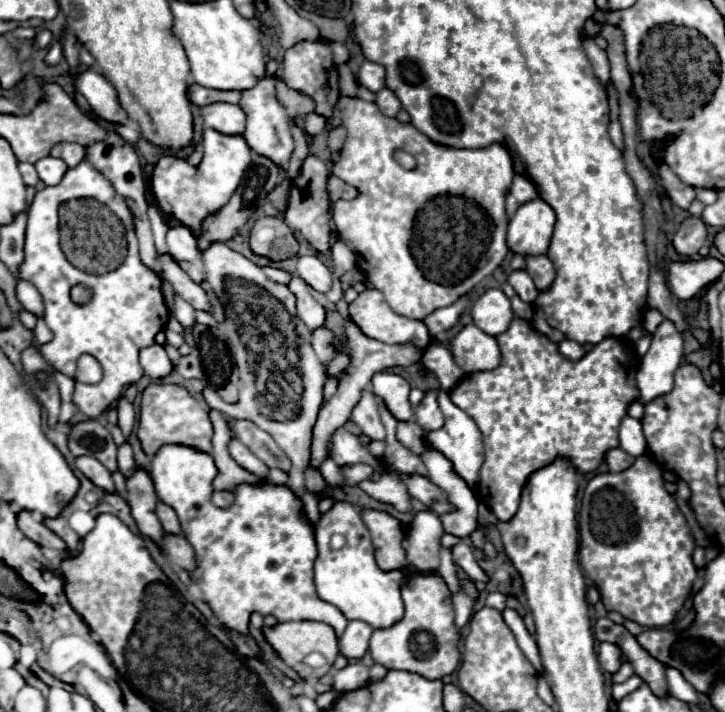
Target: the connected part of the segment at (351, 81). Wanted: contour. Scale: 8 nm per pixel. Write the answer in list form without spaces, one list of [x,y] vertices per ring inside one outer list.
[[[339,65],[337,73],[339,73],[339,91],[341,91],[341,95],[355,97],[357,95],[357,79],[353,77],[351,69],[347,65]]]

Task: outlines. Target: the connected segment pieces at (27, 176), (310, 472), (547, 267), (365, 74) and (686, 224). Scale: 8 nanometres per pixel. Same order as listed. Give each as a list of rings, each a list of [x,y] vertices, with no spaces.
[[[19,163],[19,171],[23,175],[25,185],[33,185],[35,187],[39,183],[39,175],[37,175],[35,165],[31,165],[31,163]]]
[[[307,467],[305,469],[305,487],[311,491],[311,493],[321,493],[325,489],[325,479],[323,475],[319,473],[317,467]]]
[[[525,255],[525,261],[527,261],[525,271],[531,275],[535,285],[539,289],[547,289],[555,279],[555,269],[551,259],[547,255]]]
[[[365,61],[359,69],[359,75],[357,75],[359,83],[365,85],[369,91],[377,93],[379,89],[385,87],[385,67],[377,65],[377,63],[371,63],[371,61]]]
[[[687,217],[673,237],[673,245],[681,255],[695,255],[707,239],[707,225],[701,217]]]

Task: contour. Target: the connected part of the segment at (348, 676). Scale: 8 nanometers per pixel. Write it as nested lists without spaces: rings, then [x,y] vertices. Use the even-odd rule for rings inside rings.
[[[351,663],[333,675],[333,689],[339,693],[353,691],[357,687],[363,687],[369,683],[369,669],[361,663]]]

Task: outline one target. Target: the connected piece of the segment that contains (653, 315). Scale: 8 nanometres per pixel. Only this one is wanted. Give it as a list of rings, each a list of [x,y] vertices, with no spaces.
[[[649,309],[649,311],[645,313],[645,317],[643,317],[643,327],[645,327],[649,333],[653,333],[653,331],[661,325],[661,321],[663,321],[663,315],[661,315],[659,311],[655,311],[655,309]]]

